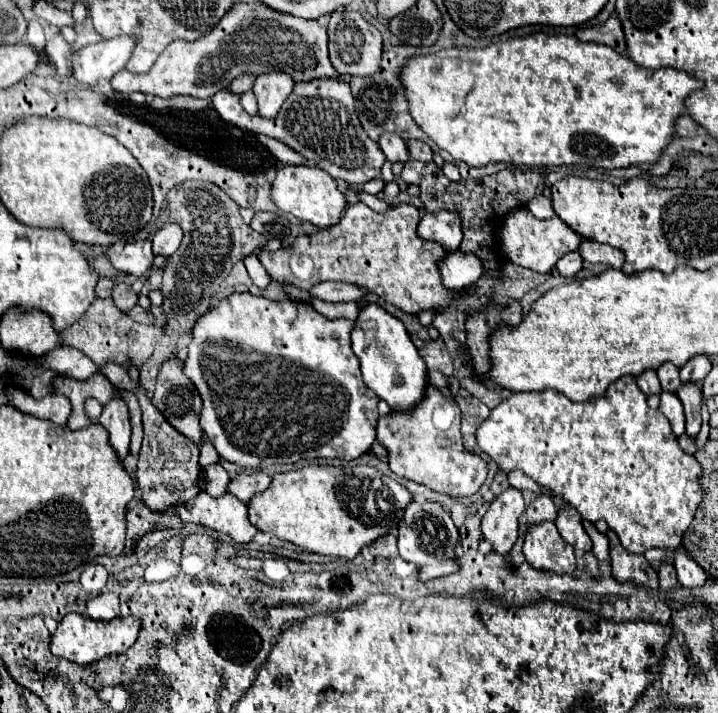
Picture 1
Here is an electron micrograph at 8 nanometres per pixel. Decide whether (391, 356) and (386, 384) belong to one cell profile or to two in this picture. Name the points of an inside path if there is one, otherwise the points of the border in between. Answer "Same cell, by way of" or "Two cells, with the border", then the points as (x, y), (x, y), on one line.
Same cell, by way of (389, 370)

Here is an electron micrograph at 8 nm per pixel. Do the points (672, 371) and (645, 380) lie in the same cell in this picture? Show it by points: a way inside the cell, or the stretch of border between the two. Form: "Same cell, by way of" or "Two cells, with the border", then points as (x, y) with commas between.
Two cells, with the border (657, 369), (657, 375), (662, 387), (662, 391)

